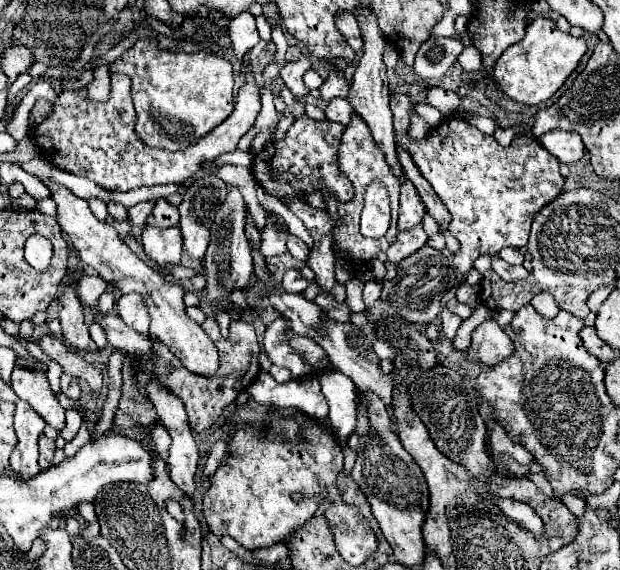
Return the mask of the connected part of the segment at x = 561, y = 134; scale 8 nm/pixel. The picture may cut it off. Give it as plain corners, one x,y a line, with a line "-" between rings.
549,131
545,135
539,137
541,145
553,153
561,163
569,165
569,163
577,163
583,153
585,153
585,145
581,141
581,135
575,131

